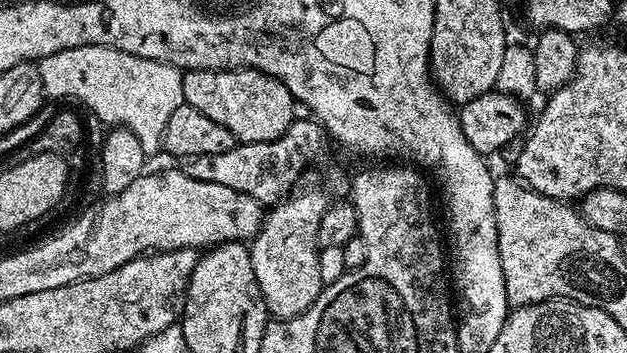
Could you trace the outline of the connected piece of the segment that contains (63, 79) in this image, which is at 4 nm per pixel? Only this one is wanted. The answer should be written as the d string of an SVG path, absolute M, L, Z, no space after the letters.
M82 45L57 51L44 57L38 66L43 92L48 98L72 97L95 113L97 120L104 121L104 126L133 131L137 143L148 155L160 152L173 111L185 103L179 66L141 59L108 45Z

